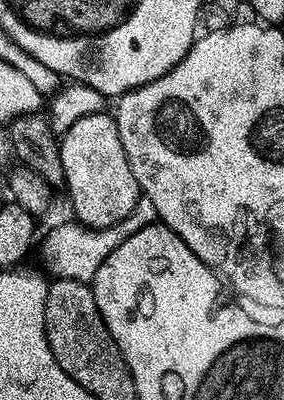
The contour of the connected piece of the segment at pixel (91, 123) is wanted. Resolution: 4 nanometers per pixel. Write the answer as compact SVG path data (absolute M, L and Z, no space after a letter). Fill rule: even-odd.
M108 111L79 118L63 133L59 143L67 195L73 203L74 217L82 220L86 229L102 230L112 224L113 227L120 225L131 213L138 211L137 199L140 201L143 193L135 174L131 174L131 162L127 162L117 121Z

